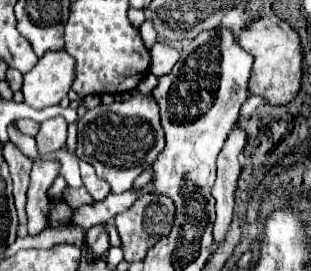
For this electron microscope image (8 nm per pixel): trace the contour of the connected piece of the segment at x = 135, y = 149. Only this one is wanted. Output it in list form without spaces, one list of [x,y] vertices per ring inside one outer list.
[[[136,90],[128,102],[114,102],[110,106],[96,106],[78,120],[76,156],[94,166],[96,174],[104,178],[114,194],[126,192],[136,176],[140,176],[160,150],[164,148],[164,130],[160,126],[158,104],[150,96],[140,96]]]

